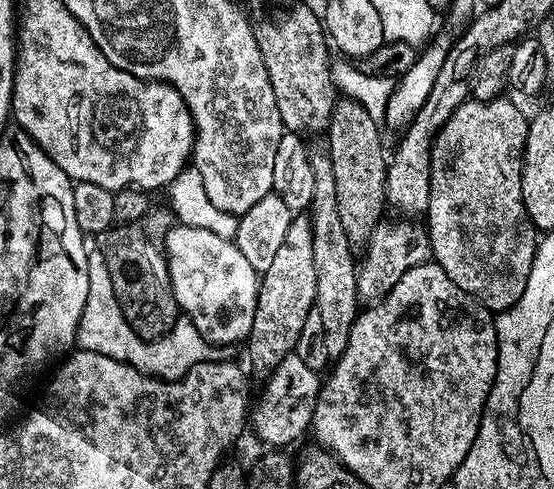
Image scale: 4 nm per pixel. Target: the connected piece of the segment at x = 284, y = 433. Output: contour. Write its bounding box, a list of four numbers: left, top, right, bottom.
[248,355,320,446]

